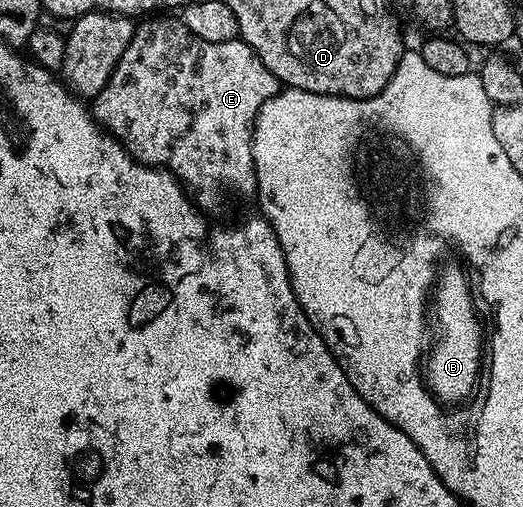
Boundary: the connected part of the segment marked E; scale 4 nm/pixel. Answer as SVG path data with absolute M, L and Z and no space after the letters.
M164 17L145 18L141 22L145 23L141 27L139 24L133 30L130 45L126 45L126 53L122 53L122 57L116 63L114 73L110 73L110 81L106 81L102 93L98 93L95 99L91 100L92 118L113 139L120 142L124 146L124 150L129 151L137 163L145 163L148 167L163 167L171 171L186 188L189 196L201 208L208 209L207 207L218 206L224 199L224 191L233 191L236 195L255 196L256 170L254 169L254 159L252 157L252 129L256 125L256 118L262 109L262 105L270 97L274 97L277 91L281 90L280 80L274 77L274 73L270 73L270 69L266 65L262 65L262 61L254 53L254 49L250 49L250 45L246 45L243 39L237 37L230 41L202 41L202 37L194 37L194 33L190 33L190 29L186 29L186 25L180 18L160 18Z

